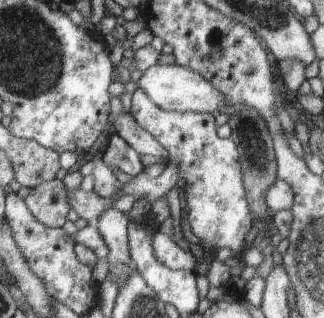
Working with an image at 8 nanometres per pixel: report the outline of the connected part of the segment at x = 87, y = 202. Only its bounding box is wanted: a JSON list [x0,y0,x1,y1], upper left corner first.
[68,188,116,224]

